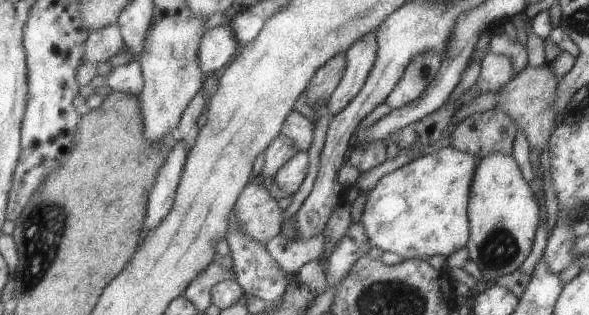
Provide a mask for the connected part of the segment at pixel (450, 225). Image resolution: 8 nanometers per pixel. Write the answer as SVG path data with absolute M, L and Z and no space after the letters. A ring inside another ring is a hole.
M450 146L418 156L381 177L366 195L360 221L371 246L400 255L403 259L428 260L431 256L450 256L465 246L469 237L467 204L478 158Z

